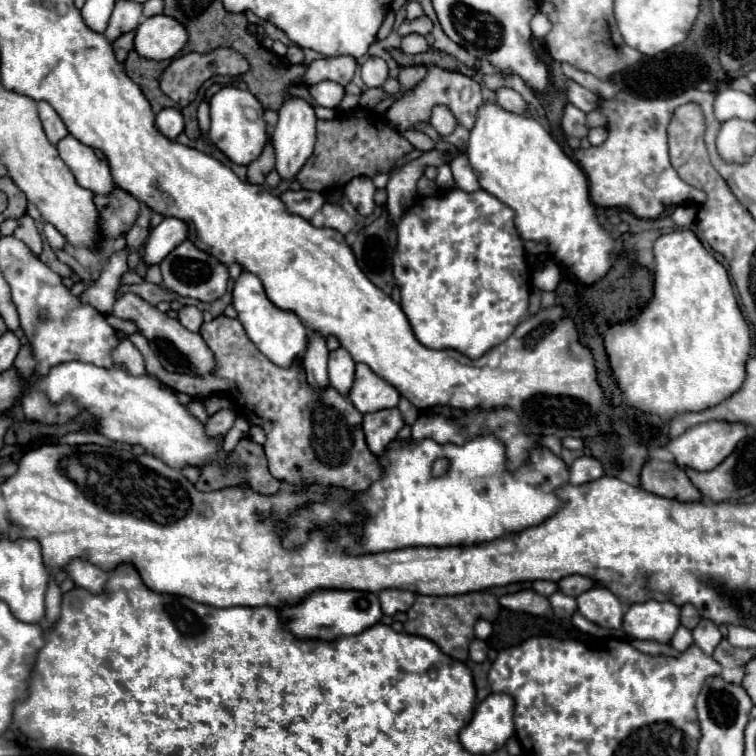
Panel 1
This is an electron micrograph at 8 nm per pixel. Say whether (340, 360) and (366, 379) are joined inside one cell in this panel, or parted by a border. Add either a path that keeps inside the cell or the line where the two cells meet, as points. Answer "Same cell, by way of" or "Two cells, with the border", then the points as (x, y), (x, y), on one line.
Two cells, with the border (347, 395), (350, 391), (350, 388), (352, 388), (352, 384), (354, 383), (356, 363)

